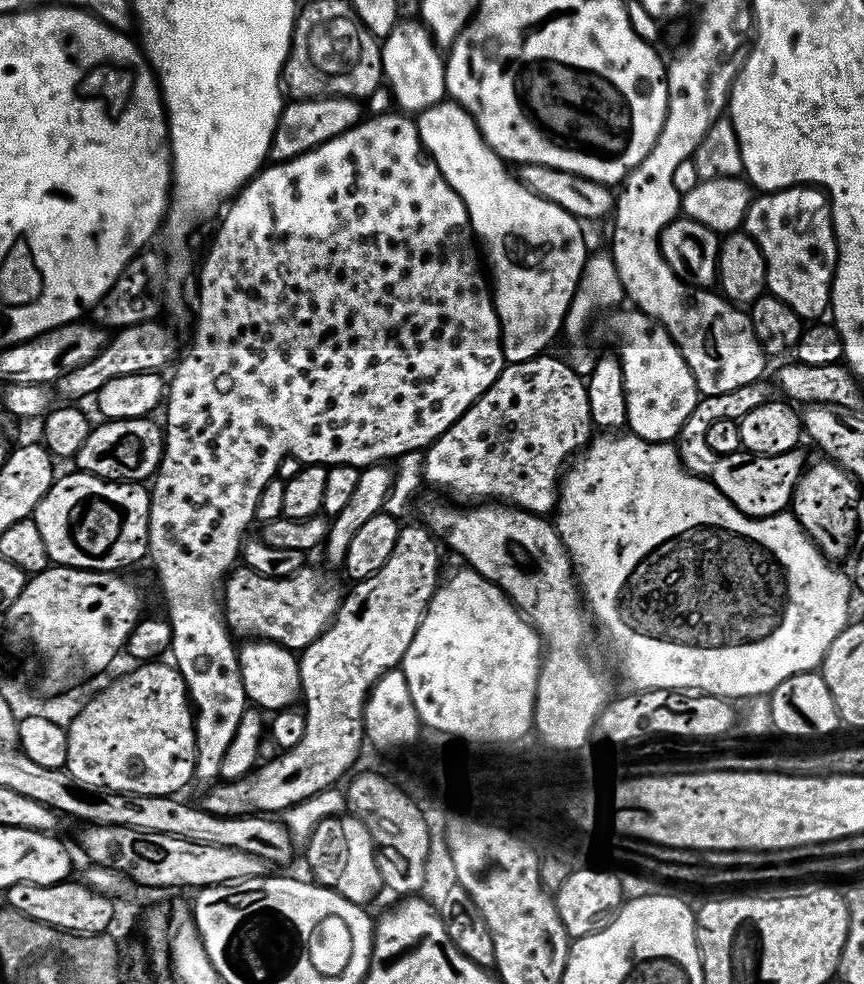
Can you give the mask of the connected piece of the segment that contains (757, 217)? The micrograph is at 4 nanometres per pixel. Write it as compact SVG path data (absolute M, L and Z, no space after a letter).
M796 184L792 188L757 195L748 207L742 228L758 242L764 255L768 267L767 291L786 302L798 315L813 312L817 318L823 317L830 308L832 279L836 273L836 228L832 224L832 205L824 189Z

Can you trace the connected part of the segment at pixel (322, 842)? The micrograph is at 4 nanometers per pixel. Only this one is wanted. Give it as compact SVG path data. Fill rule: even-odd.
M328 816L312 832L308 840L308 868L312 871L311 879L323 888L342 894L350 902L361 906L375 898L383 886L380 868L376 865L378 849L372 842L368 828L357 816Z

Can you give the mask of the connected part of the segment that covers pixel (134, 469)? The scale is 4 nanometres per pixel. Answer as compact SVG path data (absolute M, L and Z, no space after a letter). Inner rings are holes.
M139 416L129 420L104 420L89 431L86 442L76 451L75 467L91 476L117 482L144 482L157 475L166 443L161 425L152 418Z

